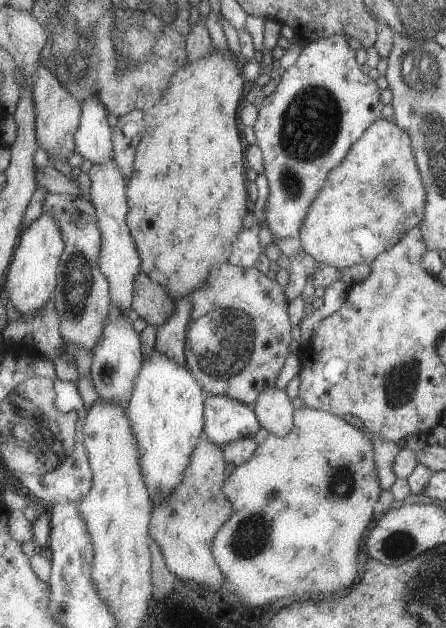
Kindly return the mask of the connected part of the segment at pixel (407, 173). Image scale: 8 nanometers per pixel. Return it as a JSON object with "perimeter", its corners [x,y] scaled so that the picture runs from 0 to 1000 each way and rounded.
{"perimeter":[[[857,186],[794,228],[765,263],[740,272],[731,295],[700,322],[686,355],[673,366],[675,392],[697,414],[729,424],[756,428],[805,420],[832,424],[859,401],[883,395],[919,368],[948,355],[955,347],[955,314],[957,303],[919,212],[883,191]]]}

